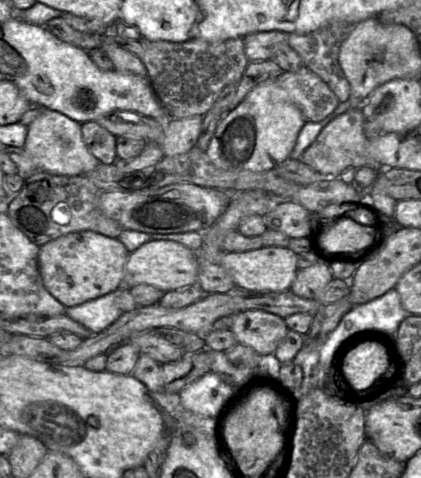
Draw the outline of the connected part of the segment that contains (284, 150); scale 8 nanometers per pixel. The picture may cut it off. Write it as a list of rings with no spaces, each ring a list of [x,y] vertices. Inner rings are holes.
[[[271,77],[258,83],[234,109],[224,115],[206,154],[217,168],[225,171],[270,171],[290,156],[305,123],[301,110]]]

